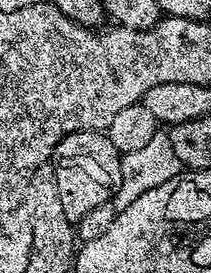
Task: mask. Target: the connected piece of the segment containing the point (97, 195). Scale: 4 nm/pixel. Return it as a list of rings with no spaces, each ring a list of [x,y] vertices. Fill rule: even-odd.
[[[105,131],[68,134],[54,147],[52,167],[56,174],[56,191],[60,194],[64,215],[71,222],[84,218],[84,214],[96,210],[96,206],[104,206],[113,201],[120,186],[122,157],[123,153],[112,146]]]

